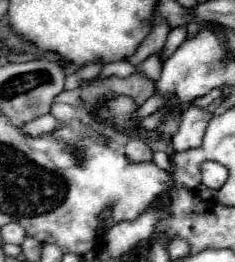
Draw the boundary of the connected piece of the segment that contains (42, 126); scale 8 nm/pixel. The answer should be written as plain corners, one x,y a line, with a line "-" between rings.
47,113
47,115
37,117
35,121
29,121
29,123
23,127
23,133
27,133
27,135
43,135
43,133
53,131
57,125
59,125
59,121
57,121
51,113

